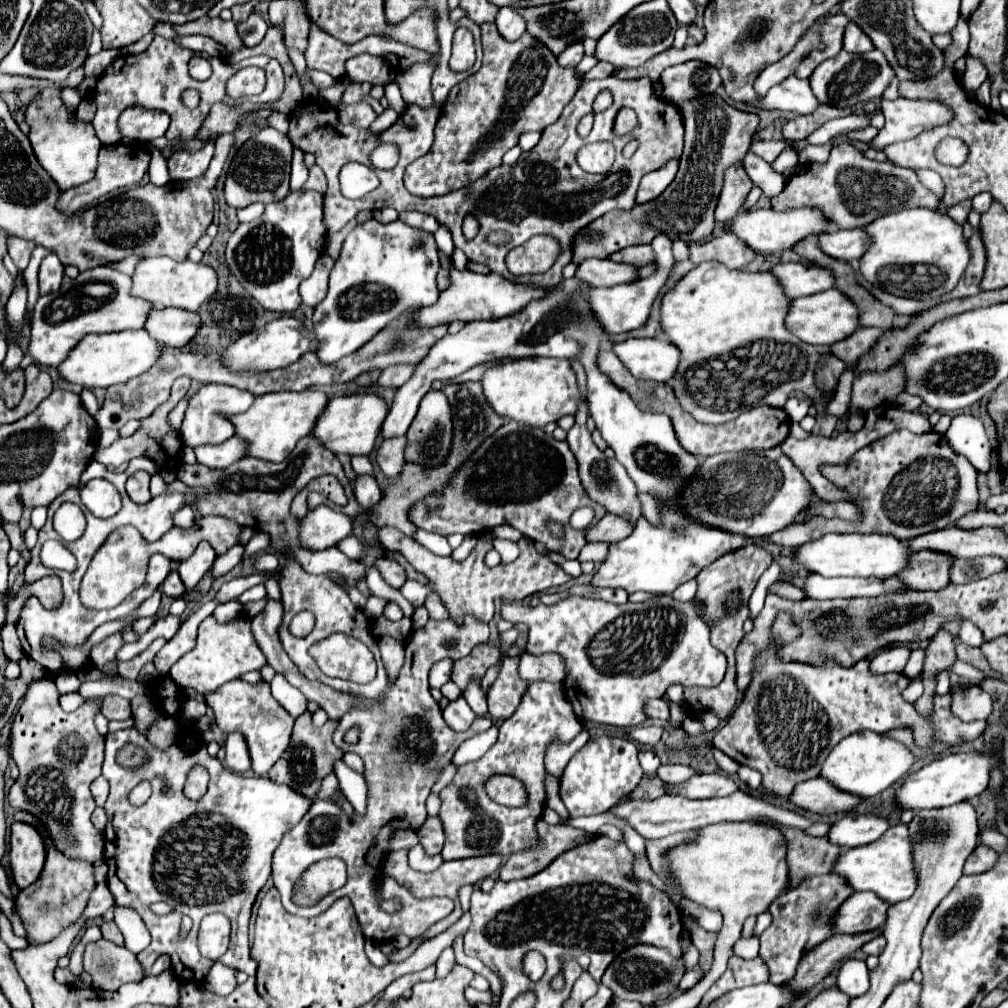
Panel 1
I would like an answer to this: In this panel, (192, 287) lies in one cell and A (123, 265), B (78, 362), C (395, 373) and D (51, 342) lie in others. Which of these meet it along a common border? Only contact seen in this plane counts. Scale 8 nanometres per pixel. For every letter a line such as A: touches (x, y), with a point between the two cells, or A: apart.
A: touches (136, 266)
B: apart
C: apart
D: touches (136, 296)

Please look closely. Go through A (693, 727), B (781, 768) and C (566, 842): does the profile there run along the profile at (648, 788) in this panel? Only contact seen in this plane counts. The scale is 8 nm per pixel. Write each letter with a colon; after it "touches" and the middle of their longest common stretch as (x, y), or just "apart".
A: apart
B: apart
C: apart

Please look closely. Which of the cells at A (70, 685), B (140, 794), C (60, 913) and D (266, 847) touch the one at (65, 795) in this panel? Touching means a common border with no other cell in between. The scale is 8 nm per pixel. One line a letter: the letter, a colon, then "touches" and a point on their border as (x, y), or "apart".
A: touches (55, 685)
B: apart
C: touches (52, 838)
D: touches (103, 755)

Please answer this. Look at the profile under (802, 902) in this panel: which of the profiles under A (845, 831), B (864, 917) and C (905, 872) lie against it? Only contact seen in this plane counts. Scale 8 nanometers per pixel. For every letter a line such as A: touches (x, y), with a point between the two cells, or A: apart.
A: apart
B: touches (835, 911)
C: touches (843, 881)

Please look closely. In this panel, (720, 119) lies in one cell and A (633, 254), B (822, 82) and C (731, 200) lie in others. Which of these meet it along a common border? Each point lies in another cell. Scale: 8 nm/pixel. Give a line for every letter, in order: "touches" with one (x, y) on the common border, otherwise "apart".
A: touches (627, 247)
B: apart
C: touches (721, 189)

